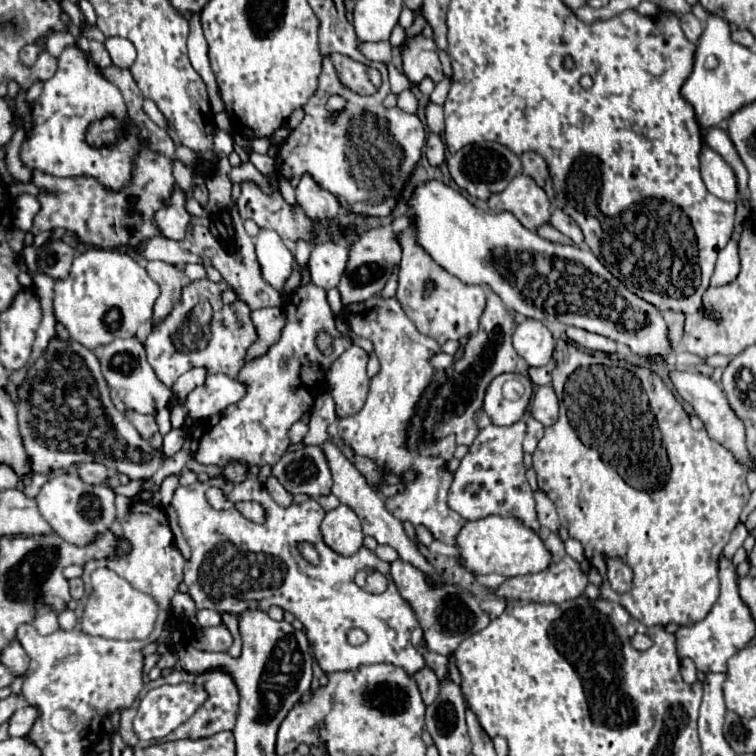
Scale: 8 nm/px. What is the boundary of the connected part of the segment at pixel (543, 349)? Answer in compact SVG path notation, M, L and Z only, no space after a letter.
M525 319L515 327L513 347L531 367L541 367L553 357L555 339L547 325L535 319Z

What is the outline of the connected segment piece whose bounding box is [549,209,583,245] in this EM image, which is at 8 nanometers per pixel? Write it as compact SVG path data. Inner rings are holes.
M555 209L555 211L551 213L549 223L551 223L555 229L559 229L561 233L565 233L567 237L571 237L577 245L583 241L583 233L581 233L579 225L577 225L567 213L563 213L561 209Z

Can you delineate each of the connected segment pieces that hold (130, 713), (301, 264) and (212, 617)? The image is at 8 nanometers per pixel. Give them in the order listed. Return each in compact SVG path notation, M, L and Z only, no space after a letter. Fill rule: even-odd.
M131 707L121 712L119 734L128 746L135 746L138 740L133 730L133 716L135 716L136 713L137 710L135 707Z
M297 241L295 243L295 259L297 259L297 269L299 271L303 271L307 267L309 253L311 253L311 247L305 241Z
M201 609L201 611L197 611L195 617L197 617L197 623L201 627L213 627L213 625L221 625L223 623L219 613L213 611L213 609Z

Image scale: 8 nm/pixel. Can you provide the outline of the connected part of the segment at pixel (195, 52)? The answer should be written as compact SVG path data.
M199 15L191 17L189 19L189 39L187 39L187 49L189 49L189 59L191 59L191 65L195 67L195 71L201 75L201 79L205 81L207 85L207 91L209 91L209 99L211 99L211 107L213 111L223 111L223 101L219 97L219 91L217 91L217 83L215 83L215 75L209 67L209 57L207 57L207 43L205 43L205 37L203 37L203 31L201 31L201 25L199 25Z

